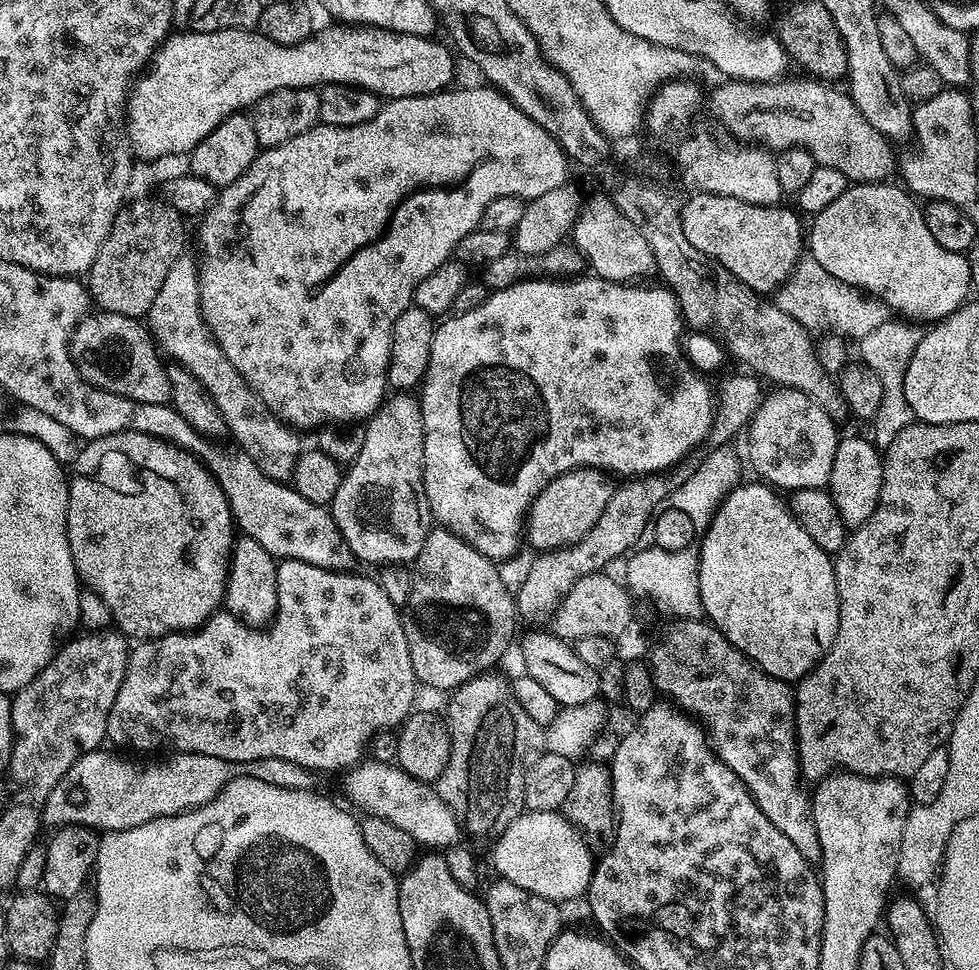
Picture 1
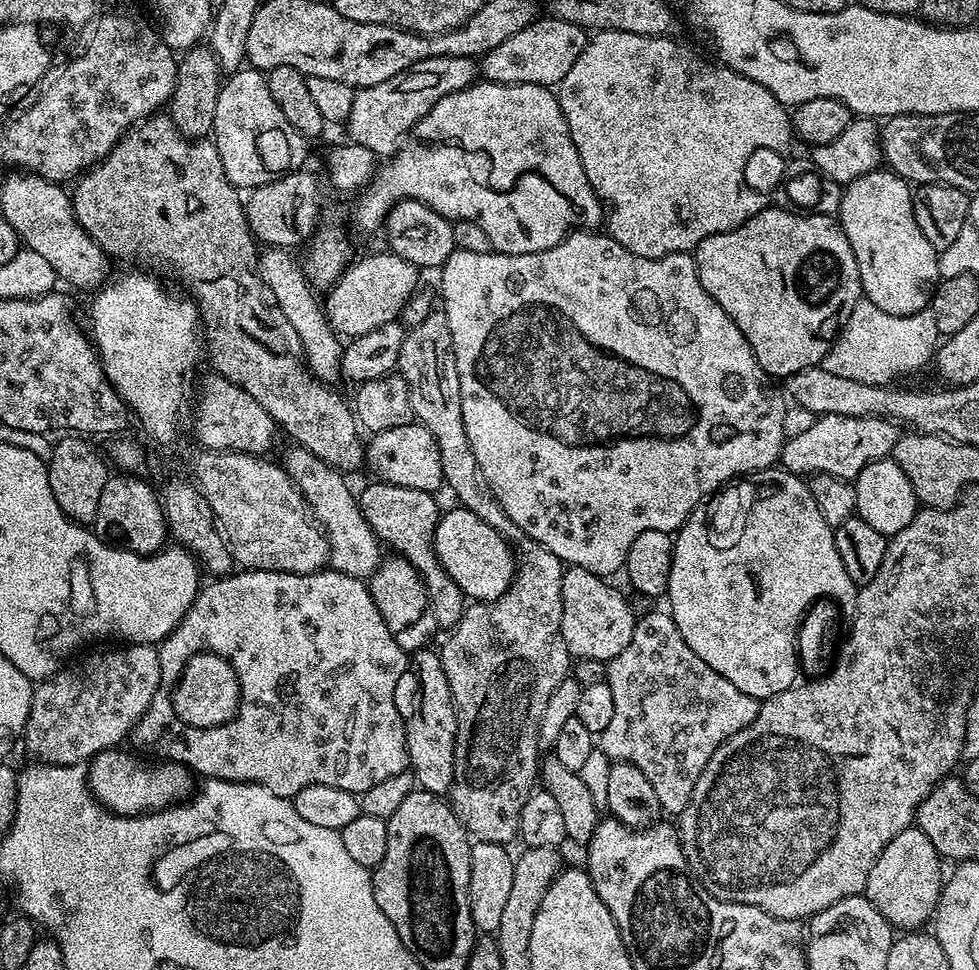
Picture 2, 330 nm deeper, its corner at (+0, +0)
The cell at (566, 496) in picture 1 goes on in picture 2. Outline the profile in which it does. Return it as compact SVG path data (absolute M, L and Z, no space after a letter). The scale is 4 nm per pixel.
M453 506L441 515L432 539L438 562L472 602L496 600L512 584L518 560L513 545L511 548L508 544L511 543L501 532L494 530L494 526L488 526L478 514L470 514L470 510L459 506Z

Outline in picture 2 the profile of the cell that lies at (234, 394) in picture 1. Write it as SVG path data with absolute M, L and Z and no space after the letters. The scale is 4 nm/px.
M292 446L288 457L282 460L282 467L296 482L296 487L304 495L315 523L322 529L328 540L328 559L331 567L348 576L371 577L382 559L381 541L360 513L357 497L348 489L343 475L326 462L322 462L310 450L301 446Z

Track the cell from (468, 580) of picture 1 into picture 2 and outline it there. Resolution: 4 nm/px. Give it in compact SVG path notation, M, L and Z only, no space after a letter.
M372 482L369 488L358 492L358 505L360 513L376 533L376 539L387 547L389 544L395 553L407 558L420 573L420 577L424 580L424 589L428 591L428 608L434 624L444 628L443 630L451 630L462 618L466 597L464 591L454 582L454 578L446 574L446 570L438 562L435 548L432 547L436 524L442 515L442 508L436 505L436 498L430 492L397 484Z

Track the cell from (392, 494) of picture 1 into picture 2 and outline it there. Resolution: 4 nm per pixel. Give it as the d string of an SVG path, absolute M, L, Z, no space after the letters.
M399 554L390 556L389 560L388 557L381 559L367 581L368 592L374 598L374 606L378 606L390 634L396 637L401 650L409 654L419 652L429 643L427 634L420 632L420 628L430 624L429 617L425 615L428 608L428 591L424 589L424 580L420 577L420 573L407 558Z

